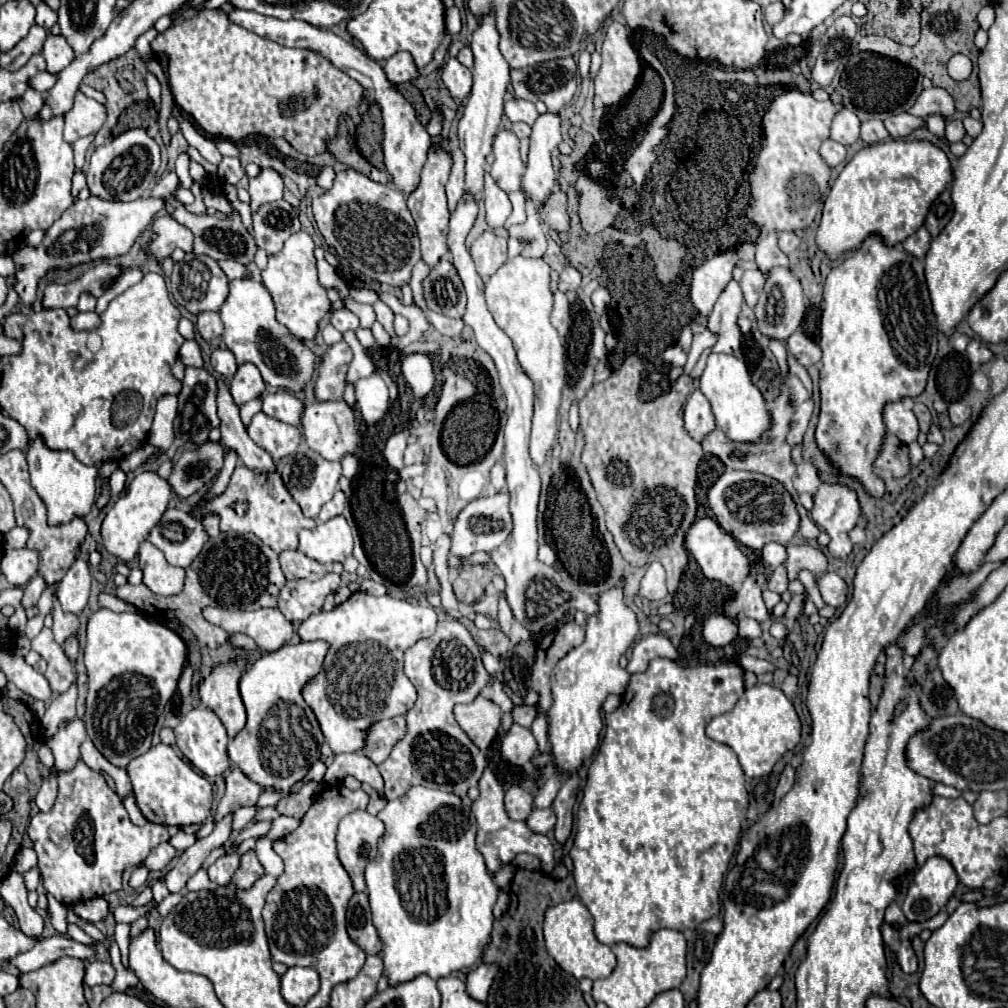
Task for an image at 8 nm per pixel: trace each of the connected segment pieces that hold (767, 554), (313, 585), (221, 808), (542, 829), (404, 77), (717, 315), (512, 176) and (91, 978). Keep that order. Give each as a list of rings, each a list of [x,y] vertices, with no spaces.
[[[766,543],[764,549],[762,549],[762,559],[768,563],[768,575],[774,571],[774,567],[778,567],[784,559],[786,559],[786,553],[784,553],[784,547],[780,543]]]
[[[326,573],[318,581],[306,581],[306,579],[292,579],[286,581],[286,585],[280,589],[276,601],[278,609],[284,613],[284,617],[292,623],[304,621],[310,613],[318,613],[330,593],[334,593],[340,587],[340,575]]]
[[[238,767],[230,769],[226,773],[226,793],[224,793],[224,797],[218,805],[218,811],[216,811],[214,819],[224,817],[228,813],[234,813],[240,807],[254,805],[260,793],[262,793],[262,787],[252,783]]]
[[[536,809],[534,813],[530,813],[526,825],[534,831],[534,833],[542,833],[546,835],[550,829],[554,829],[556,823],[556,815],[552,809]]]
[[[400,51],[386,61],[384,73],[386,73],[388,81],[394,85],[400,85],[400,83],[406,83],[406,81],[412,81],[418,77],[418,69],[414,65],[414,59],[406,51]]]
[[[730,281],[718,297],[712,313],[708,315],[708,329],[718,337],[712,347],[714,353],[734,353],[741,349],[742,334],[736,321],[742,307],[742,291],[736,281]]]
[[[498,131],[494,139],[494,157],[496,161],[490,167],[490,175],[496,185],[506,191],[520,191],[520,179],[524,173],[524,163],[520,159],[518,137],[512,131]]]
[[[92,961],[86,963],[86,975],[84,975],[84,983],[86,985],[110,985],[114,979],[116,971],[110,963],[102,963],[102,961]]]

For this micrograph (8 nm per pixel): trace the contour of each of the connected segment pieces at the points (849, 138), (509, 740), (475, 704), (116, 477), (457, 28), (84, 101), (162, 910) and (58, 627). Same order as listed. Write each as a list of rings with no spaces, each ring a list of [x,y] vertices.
[[[842,109],[840,113],[836,113],[836,117],[832,119],[832,127],[830,127],[830,139],[842,145],[852,145],[856,143],[858,137],[860,137],[858,117],[848,109]]]
[[[512,723],[510,731],[502,737],[502,757],[512,765],[528,763],[538,751],[536,739],[528,727]]]
[[[478,695],[472,703],[456,705],[454,717],[456,717],[458,725],[464,729],[464,733],[474,741],[474,745],[482,753],[486,753],[498,733],[502,709],[496,703],[492,703],[490,699],[484,699]]]
[[[114,471],[112,477],[110,477],[110,489],[112,489],[112,495],[118,497],[118,495],[122,493],[124,485],[126,485],[126,473],[124,473],[124,471]]]
[[[453,6],[446,12],[446,29],[451,35],[457,34],[461,31],[462,25],[460,25],[460,13],[458,8]]]
[[[76,93],[72,109],[64,115],[64,141],[74,143],[80,137],[96,133],[106,121],[106,109],[102,103]]]
[[[174,893],[174,895],[168,895],[160,905],[158,905],[158,913],[162,915],[162,917],[166,917],[178,903],[182,901],[182,895],[180,893]]]
[[[52,599],[54,601],[54,625],[52,625],[52,633],[54,633],[54,641],[56,643],[64,643],[66,639],[70,637],[78,637],[78,629],[80,629],[80,621],[74,613],[66,613],[62,611],[58,599]]]

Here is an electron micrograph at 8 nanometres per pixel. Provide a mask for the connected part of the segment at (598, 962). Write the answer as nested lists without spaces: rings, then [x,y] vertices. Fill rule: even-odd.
[[[578,897],[552,905],[544,911],[544,939],[546,939],[546,949],[552,955],[552,959],[576,979],[584,979],[584,977],[592,981],[604,979],[616,967],[616,957],[612,949],[596,939],[594,919],[590,911],[580,903]]]

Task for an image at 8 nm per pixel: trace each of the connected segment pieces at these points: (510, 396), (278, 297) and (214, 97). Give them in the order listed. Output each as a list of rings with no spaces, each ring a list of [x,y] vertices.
[[[466,193],[460,203],[456,205],[456,211],[450,215],[450,231],[448,231],[448,247],[452,253],[452,263],[464,283],[466,295],[468,295],[468,305],[464,313],[464,323],[474,329],[478,345],[494,359],[496,369],[500,373],[500,385],[504,389],[506,401],[508,401],[508,423],[504,429],[504,465],[506,465],[506,483],[508,483],[508,493],[510,493],[510,513],[514,521],[514,529],[506,543],[498,547],[494,553],[477,552],[463,561],[465,566],[473,560],[481,562],[496,563],[500,573],[506,579],[506,599],[518,617],[518,621],[530,631],[530,633],[540,633],[542,627],[548,623],[558,621],[566,611],[568,611],[568,601],[570,595],[562,589],[562,577],[558,575],[556,569],[544,565],[538,559],[538,497],[540,497],[540,475],[538,469],[532,465],[530,455],[528,455],[528,437],[530,437],[530,421],[532,421],[532,411],[534,411],[534,385],[532,379],[524,373],[522,365],[516,359],[514,345],[510,337],[494,323],[486,301],[484,301],[484,281],[474,269],[474,261],[464,245],[464,239],[468,231],[474,225],[478,205],[476,197]]]
[[[306,231],[290,235],[282,251],[268,257],[268,265],[262,269],[262,283],[274,299],[276,321],[288,327],[288,331],[302,343],[314,339],[318,333],[318,323],[332,309],[332,303],[326,295],[326,287],[318,281],[314,241]]]
[[[202,7],[180,19],[170,29],[156,35],[152,53],[168,59],[168,85],[176,105],[190,113],[206,133],[232,141],[248,135],[264,135],[268,139],[284,137],[296,151],[318,155],[328,151],[326,139],[336,135],[338,117],[348,113],[348,107],[358,107],[362,103],[362,85],[336,69],[328,59],[310,49],[290,49],[264,39],[228,21],[228,13],[222,9]]]

